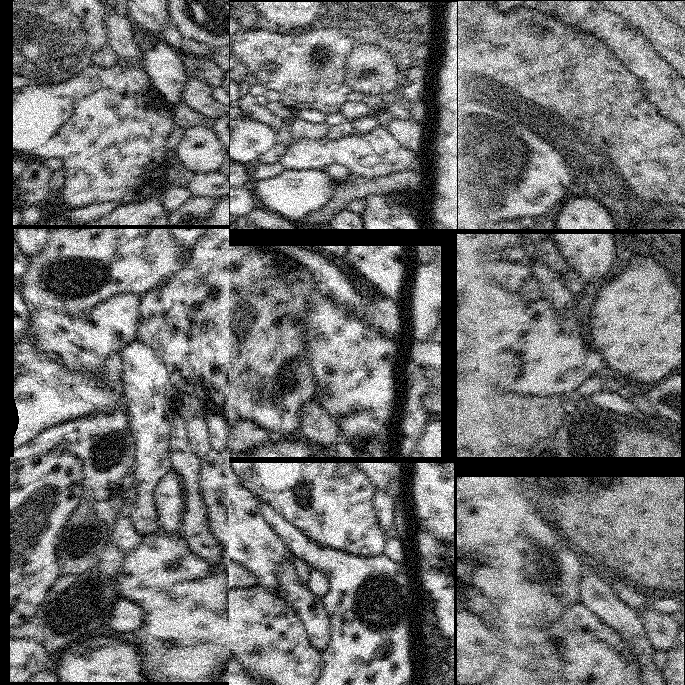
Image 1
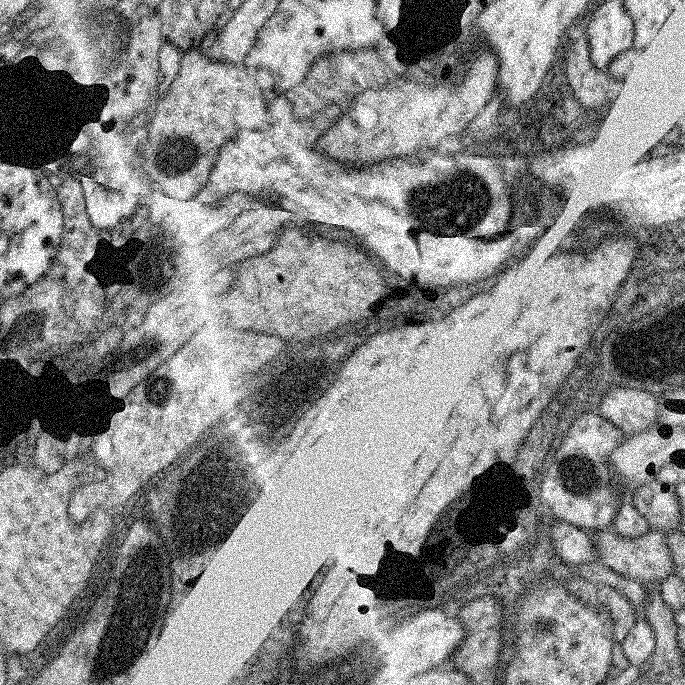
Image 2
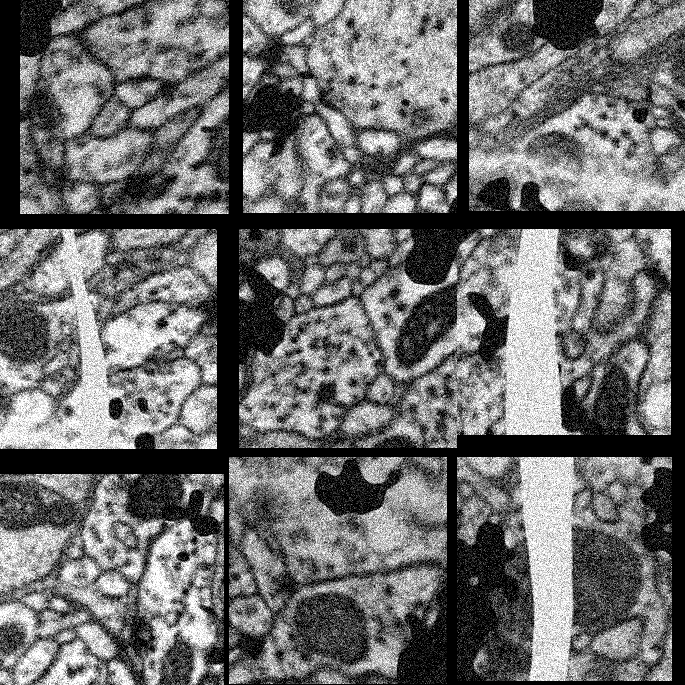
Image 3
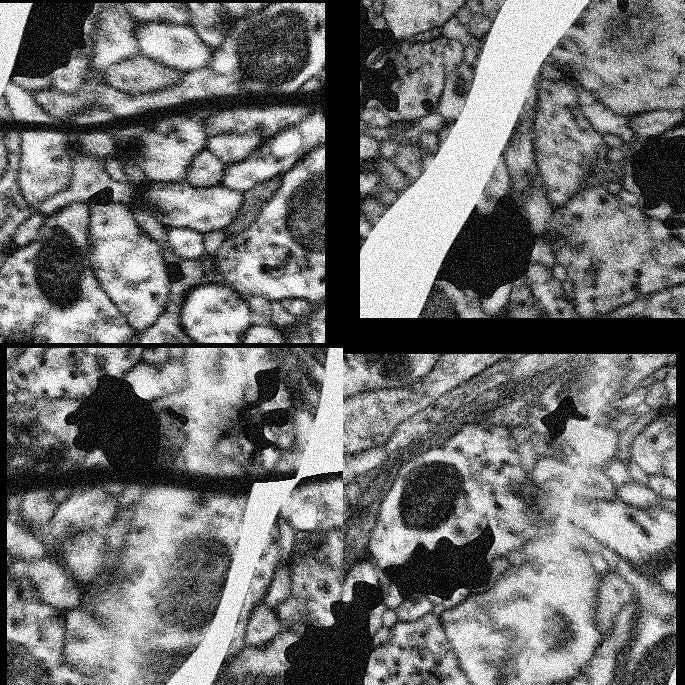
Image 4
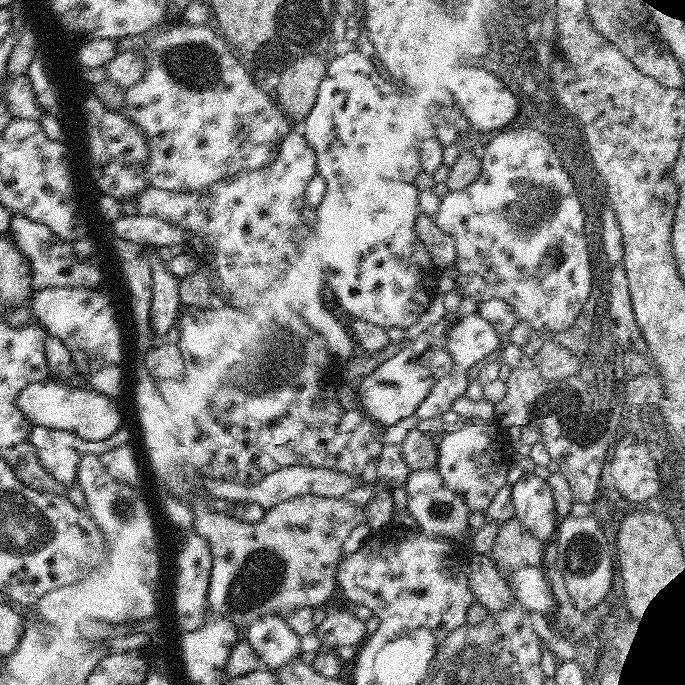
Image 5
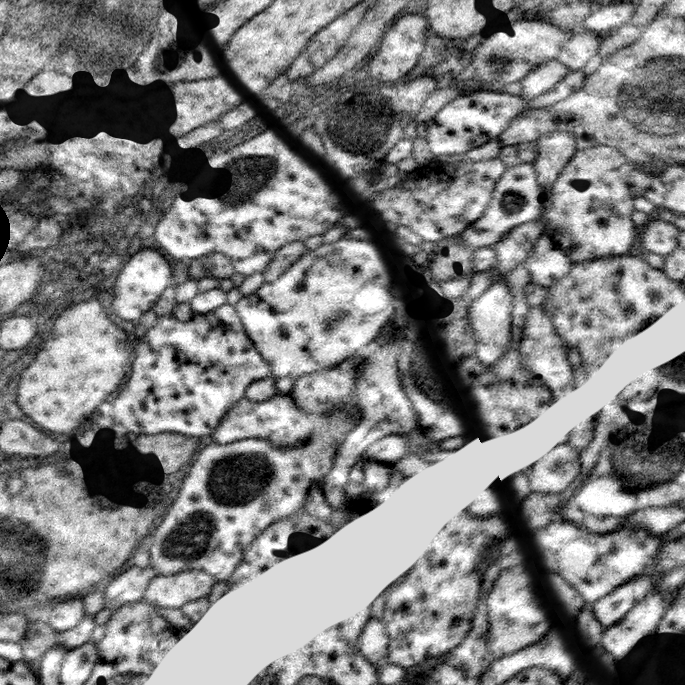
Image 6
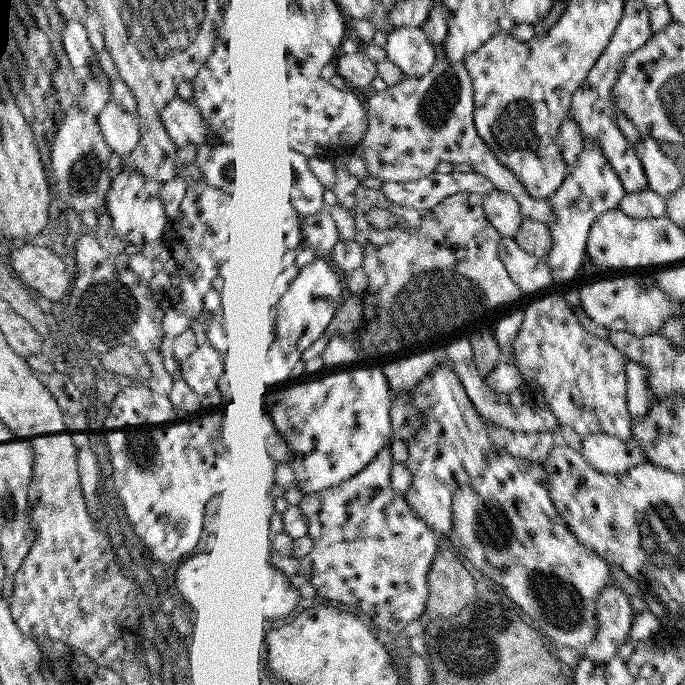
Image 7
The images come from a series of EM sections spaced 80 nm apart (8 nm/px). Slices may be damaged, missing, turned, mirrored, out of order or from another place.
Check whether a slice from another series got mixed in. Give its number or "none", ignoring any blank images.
2

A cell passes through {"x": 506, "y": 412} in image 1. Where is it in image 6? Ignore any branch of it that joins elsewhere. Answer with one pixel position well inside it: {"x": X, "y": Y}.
{"x": 170, "y": 452}

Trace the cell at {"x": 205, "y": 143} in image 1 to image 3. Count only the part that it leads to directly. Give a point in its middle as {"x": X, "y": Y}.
{"x": 273, "y": 167}

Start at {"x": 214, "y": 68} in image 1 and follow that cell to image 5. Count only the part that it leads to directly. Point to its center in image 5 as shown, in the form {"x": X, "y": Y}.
{"x": 514, "y": 546}

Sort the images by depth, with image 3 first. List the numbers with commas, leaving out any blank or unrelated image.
3, 4, 6, 7, 5, 1

